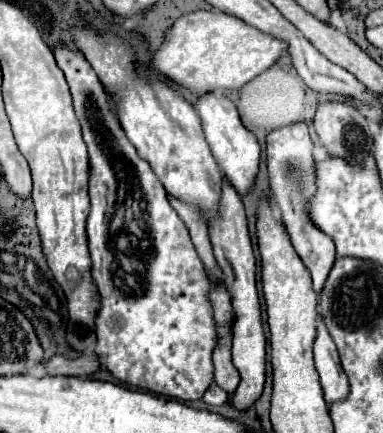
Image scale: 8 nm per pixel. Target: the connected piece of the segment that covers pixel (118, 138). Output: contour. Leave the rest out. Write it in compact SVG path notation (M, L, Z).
M58 42L54 56L66 76L70 94L74 98L74 112L82 126L82 136L88 146L90 160L90 216L86 224L88 246L92 256L92 276L102 296L102 308L96 318L96 356L102 366L112 372L120 382L156 392L180 402L200 400L214 380L212 350L216 342L216 326L212 322L212 306L208 302L210 280L204 264L196 254L186 224L166 200L166 190L156 178L154 170L142 160L136 148L128 142L118 116L114 114L104 86L96 78L92 66L78 50L70 50Z

